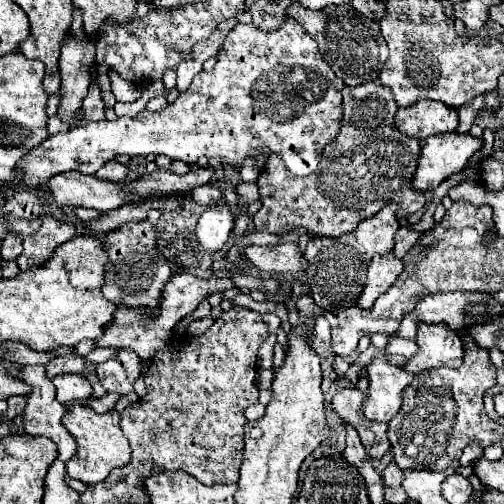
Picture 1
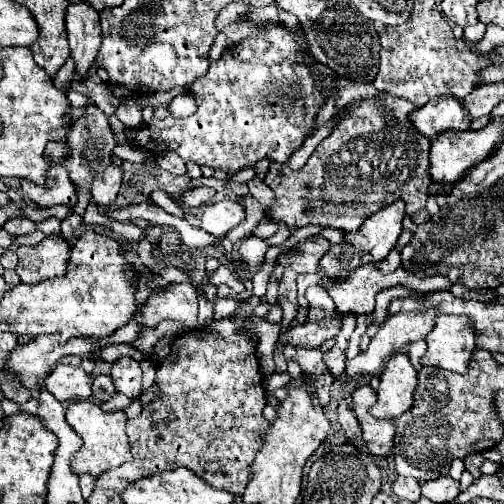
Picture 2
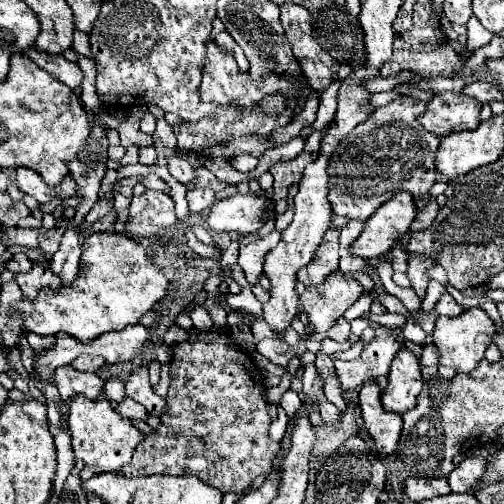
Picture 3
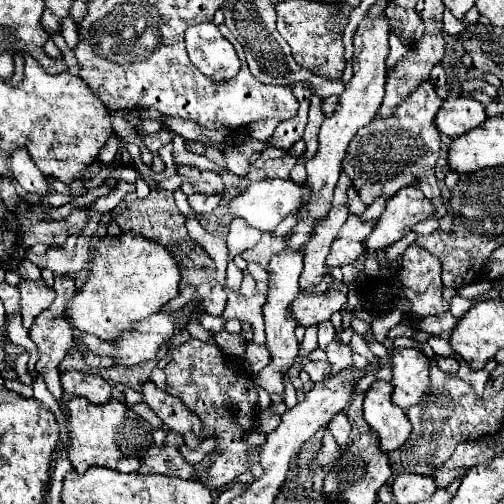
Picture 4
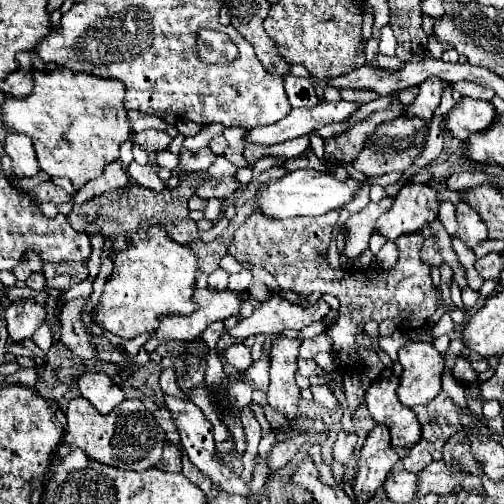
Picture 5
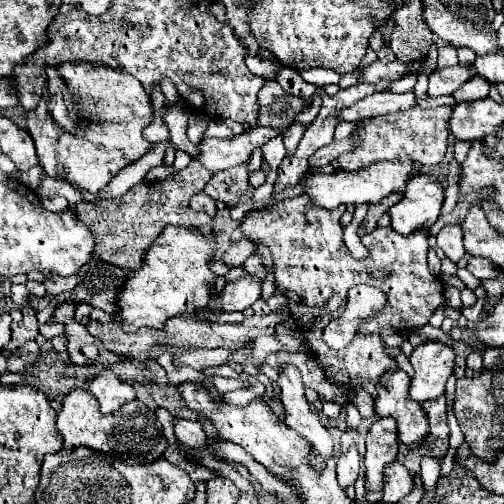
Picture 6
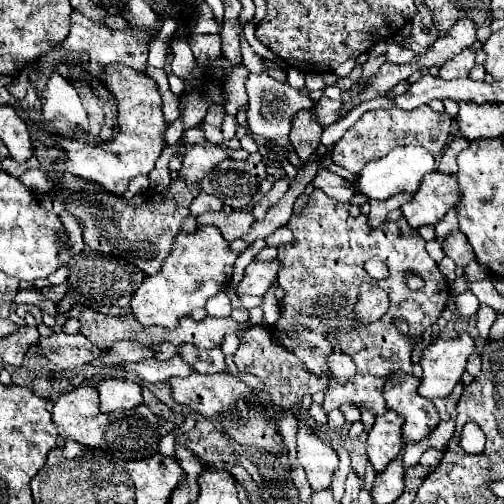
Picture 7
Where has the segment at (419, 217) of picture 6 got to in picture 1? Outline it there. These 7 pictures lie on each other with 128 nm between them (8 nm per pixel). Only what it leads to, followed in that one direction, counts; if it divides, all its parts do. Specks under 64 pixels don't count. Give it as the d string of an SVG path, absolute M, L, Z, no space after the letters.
M388 204L388 208L382 208L372 218L360 222L354 232L348 232L338 238L324 238L324 236L310 238L304 250L306 260L310 264L310 270L306 272L306 284L310 288L310 296L318 306L334 312L336 306L356 304L356 296L360 296L360 288L364 288L366 280L364 266L370 264L370 260L376 254L384 256L394 248L394 234L400 228L396 210L398 210L396 204Z

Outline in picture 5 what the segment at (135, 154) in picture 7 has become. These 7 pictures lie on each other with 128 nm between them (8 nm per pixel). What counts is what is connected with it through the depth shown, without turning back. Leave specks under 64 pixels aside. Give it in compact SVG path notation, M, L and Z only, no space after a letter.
M54 68L50 72L34 70L34 90L28 98L16 100L6 98L2 106L2 120L10 130L24 132L32 138L34 150L38 156L38 166L50 176L64 176L72 182L74 190L86 186L88 180L94 180L104 174L106 166L120 158L120 146L132 134L130 118L124 108L126 88L120 80L100 78L86 72L74 72L68 68Z

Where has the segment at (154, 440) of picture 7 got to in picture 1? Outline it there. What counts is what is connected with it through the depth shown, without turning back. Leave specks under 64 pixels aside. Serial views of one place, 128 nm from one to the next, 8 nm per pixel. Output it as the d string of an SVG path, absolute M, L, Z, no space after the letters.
M76 404L64 414L64 426L76 438L76 444L78 444L78 452L66 462L68 476L78 478L84 484L96 484L96 482L104 480L110 474L110 470L120 468L130 462L130 458L132 458L130 444L120 430L118 410L98 414L86 404Z

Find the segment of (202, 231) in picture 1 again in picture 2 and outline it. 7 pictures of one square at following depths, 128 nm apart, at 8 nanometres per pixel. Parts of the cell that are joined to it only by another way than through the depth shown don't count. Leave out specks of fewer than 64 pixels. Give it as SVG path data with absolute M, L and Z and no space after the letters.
M224 198L220 202L206 206L200 222L202 222L202 230L206 230L214 236L222 236L228 230L232 230L234 226L238 226L244 218L246 218L246 210L244 210L242 202Z

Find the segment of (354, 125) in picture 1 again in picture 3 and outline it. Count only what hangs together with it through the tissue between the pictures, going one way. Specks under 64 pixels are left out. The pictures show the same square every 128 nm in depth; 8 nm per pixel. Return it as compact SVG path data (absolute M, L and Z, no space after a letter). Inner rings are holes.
M400 96L388 106L378 108L372 114L372 120L358 124L356 132L344 138L344 144L340 144L332 154L328 168L332 176L332 192L328 198L332 200L332 210L338 216L366 220L398 190L412 192L420 210L428 206L432 200L430 188L436 182L434 158L440 146L440 136L416 124L418 116L426 112L426 106L428 102L412 96ZM300 152L296 158L286 160L286 162L276 162L270 168L270 174L274 176L274 200L276 200L276 214L282 214L288 204L286 204L286 194L288 188L296 182L300 182L302 172L308 162L304 162L304 152Z

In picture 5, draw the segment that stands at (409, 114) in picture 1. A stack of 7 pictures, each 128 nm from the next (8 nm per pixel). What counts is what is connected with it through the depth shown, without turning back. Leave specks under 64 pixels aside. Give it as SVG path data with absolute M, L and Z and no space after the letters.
M462 98L454 104L454 110L444 118L444 126L458 140L468 140L470 134L486 130L496 116L496 108L492 102Z

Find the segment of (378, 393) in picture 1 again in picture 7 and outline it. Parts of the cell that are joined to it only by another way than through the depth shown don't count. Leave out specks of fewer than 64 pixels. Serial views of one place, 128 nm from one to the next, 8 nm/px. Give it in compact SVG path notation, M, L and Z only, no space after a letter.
M466 332L440 334L428 350L422 352L422 384L420 396L444 398L460 382L466 372L466 360L476 352L476 342Z

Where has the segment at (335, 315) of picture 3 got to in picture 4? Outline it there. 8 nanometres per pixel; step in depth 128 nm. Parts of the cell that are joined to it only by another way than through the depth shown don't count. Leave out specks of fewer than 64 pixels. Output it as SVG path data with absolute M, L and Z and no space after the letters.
M346 286L330 288L326 296L298 296L290 310L298 326L316 326L322 320L328 320L334 312L338 312L346 304Z

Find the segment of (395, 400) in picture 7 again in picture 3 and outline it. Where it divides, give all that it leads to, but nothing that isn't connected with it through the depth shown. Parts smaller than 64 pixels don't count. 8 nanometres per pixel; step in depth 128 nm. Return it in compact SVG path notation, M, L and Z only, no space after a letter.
M372 380L362 386L358 394L358 404L362 408L364 426L376 442L378 454L392 454L398 448L402 432L402 416L386 412L380 402L382 388Z

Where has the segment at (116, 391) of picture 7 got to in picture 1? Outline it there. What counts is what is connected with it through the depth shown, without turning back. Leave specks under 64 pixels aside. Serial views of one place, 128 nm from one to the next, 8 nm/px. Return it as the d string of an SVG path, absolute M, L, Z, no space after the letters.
M60 374L52 378L52 384L56 386L56 400L62 404L72 400L88 400L92 396L92 386L82 374Z

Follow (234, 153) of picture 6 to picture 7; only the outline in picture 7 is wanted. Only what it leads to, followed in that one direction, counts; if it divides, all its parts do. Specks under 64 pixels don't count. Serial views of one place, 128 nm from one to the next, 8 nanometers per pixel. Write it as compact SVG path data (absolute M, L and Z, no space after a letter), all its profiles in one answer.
M212 142L186 146L186 154L182 168L178 170L178 178L188 184L188 190L194 190L194 186L224 158L228 158L226 152Z

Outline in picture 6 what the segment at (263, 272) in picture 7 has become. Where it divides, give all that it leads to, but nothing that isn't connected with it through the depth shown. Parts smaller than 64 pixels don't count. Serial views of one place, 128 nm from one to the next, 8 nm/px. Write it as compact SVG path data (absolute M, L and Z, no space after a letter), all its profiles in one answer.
M246 274L236 282L230 282L224 286L224 290L220 292L220 298L210 300L208 310L212 312L242 312L246 308L250 308L262 292L262 280L258 276Z

